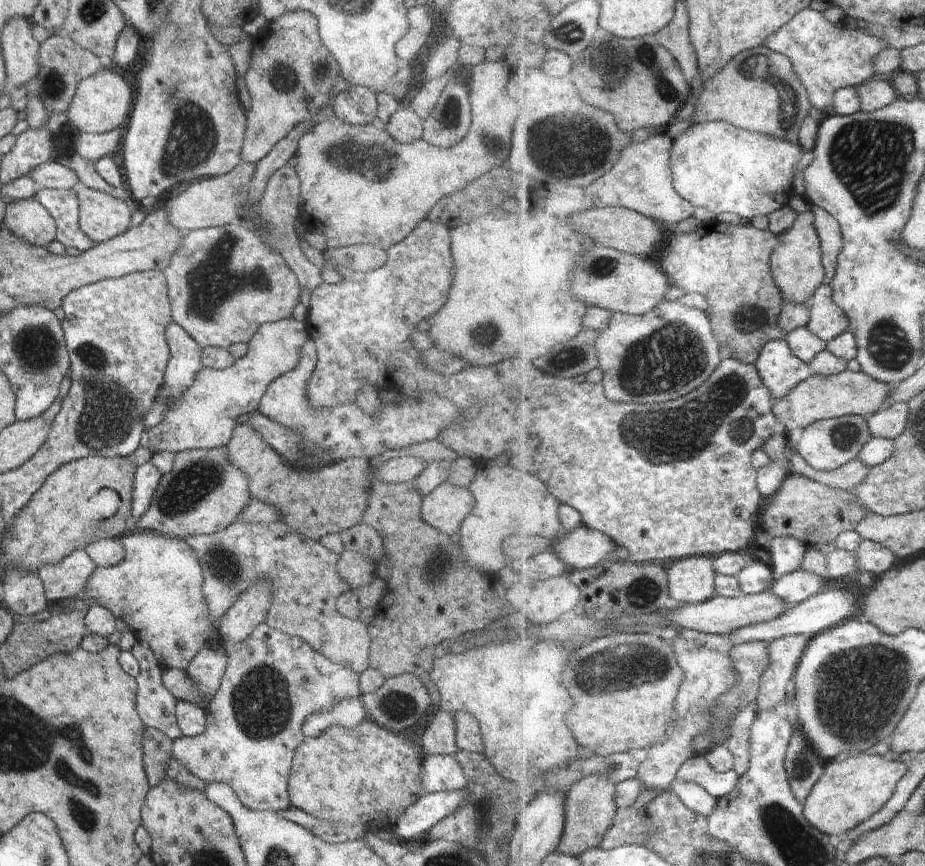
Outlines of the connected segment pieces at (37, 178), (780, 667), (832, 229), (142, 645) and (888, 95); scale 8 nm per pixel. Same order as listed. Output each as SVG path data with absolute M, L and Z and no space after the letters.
M54 160L37 166L28 176L42 188L70 189L79 182L77 174L66 165L61 165Z
M790 635L771 642L771 667L766 671L759 694L759 710L780 710L786 700L788 680L798 672L807 648L810 635Z
M814 205L816 226L823 242L823 263L827 268L825 282L831 285L839 270L839 258L843 252L845 240L840 221L825 208Z
M137 640L129 651L134 655L134 658L137 658L139 664L139 675L135 678L137 682L135 701L140 720L142 720L146 728L159 730L170 740L179 739L183 734L175 715L177 700L162 683L161 675L164 668L157 661L152 649L144 641Z
M874 76L860 85L858 90L863 100L863 110L868 112L886 108L901 96L891 78L881 76Z

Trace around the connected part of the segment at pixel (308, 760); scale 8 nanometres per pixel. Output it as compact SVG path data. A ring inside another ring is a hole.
M370 718L359 722L354 729L332 725L318 736L305 737L304 742L295 750L288 779L289 799L296 808L321 821L352 826L358 824L368 830L388 829L395 826L405 810L420 796L425 795L421 783L422 760L419 747L404 732L392 732Z

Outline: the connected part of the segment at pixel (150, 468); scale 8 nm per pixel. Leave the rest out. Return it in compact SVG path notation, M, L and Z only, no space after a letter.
M150 462L137 467L132 483L130 524L135 523L150 506L162 474Z

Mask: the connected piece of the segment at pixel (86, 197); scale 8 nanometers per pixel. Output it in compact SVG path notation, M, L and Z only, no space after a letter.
M82 186L79 198L79 227L96 244L110 240L131 226L132 210L122 199Z

